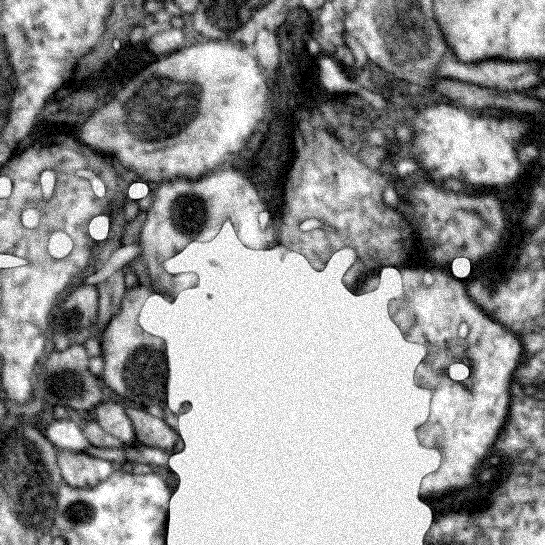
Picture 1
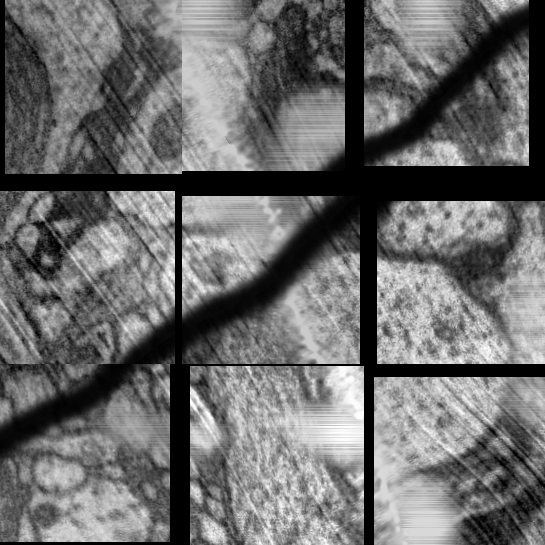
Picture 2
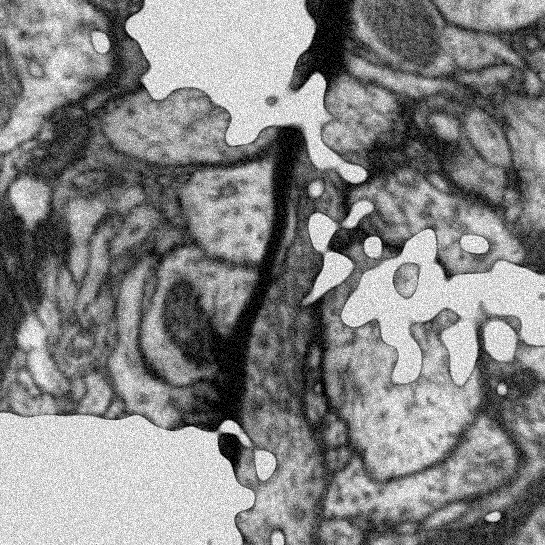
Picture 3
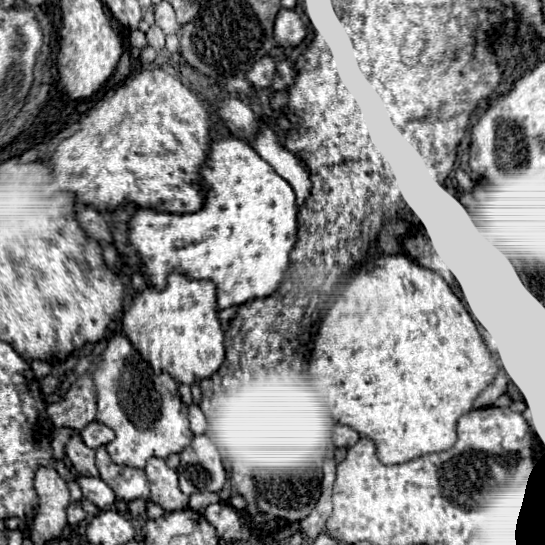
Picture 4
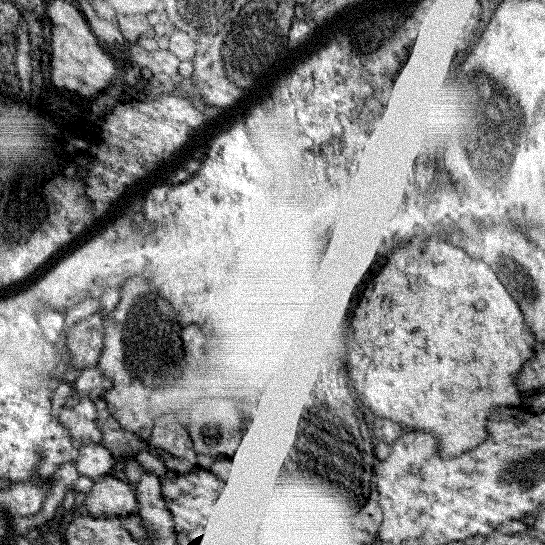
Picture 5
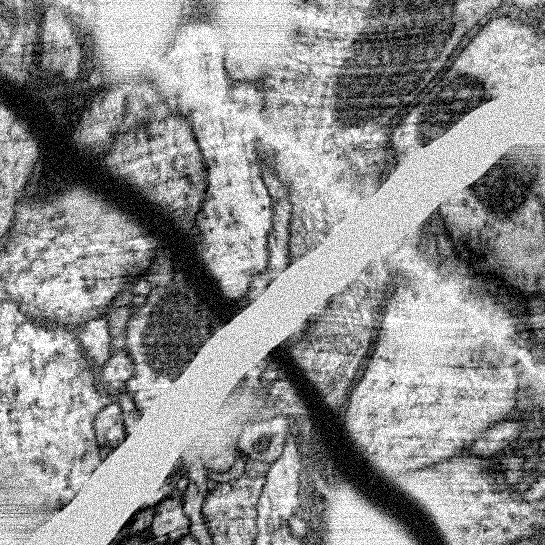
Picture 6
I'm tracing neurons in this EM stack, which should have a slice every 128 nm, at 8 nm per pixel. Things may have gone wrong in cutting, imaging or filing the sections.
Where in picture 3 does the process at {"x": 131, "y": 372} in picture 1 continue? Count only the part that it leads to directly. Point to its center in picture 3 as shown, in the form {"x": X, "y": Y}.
{"x": 192, "y": 318}

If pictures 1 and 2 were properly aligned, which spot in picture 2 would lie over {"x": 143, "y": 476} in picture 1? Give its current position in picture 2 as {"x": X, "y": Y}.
{"x": 111, "y": 473}

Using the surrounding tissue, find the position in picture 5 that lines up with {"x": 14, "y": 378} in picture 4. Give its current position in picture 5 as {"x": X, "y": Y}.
{"x": 8, "y": 316}

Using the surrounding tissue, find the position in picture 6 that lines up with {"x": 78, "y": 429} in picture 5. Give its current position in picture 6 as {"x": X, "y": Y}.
{"x": 100, "y": 430}

